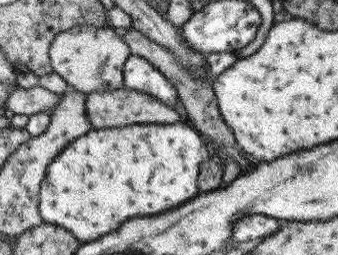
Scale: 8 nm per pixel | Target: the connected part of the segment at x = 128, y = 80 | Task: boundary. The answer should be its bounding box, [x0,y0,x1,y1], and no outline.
[122,54,178,109]

